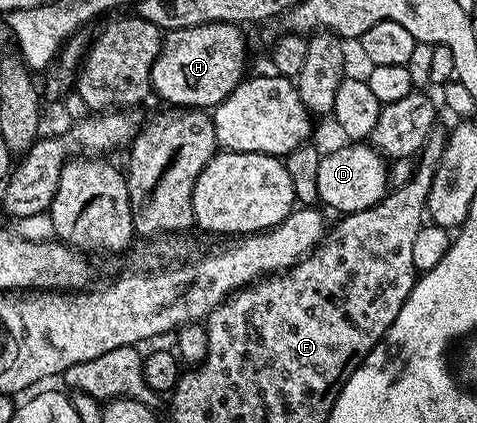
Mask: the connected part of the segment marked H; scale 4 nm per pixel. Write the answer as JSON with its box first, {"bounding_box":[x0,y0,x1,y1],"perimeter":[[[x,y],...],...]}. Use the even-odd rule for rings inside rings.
{"bounding_box":[150,22,247,108],"perimeter":[[[213,22],[212,24],[200,24],[196,28],[184,28],[183,30],[169,31],[162,39],[162,50],[156,56],[156,64],[152,64],[152,76],[150,77],[150,85],[155,95],[160,97],[174,108],[213,108],[228,97],[235,88],[242,83],[247,77],[246,71],[246,38],[242,35],[243,27],[233,22]]]}

